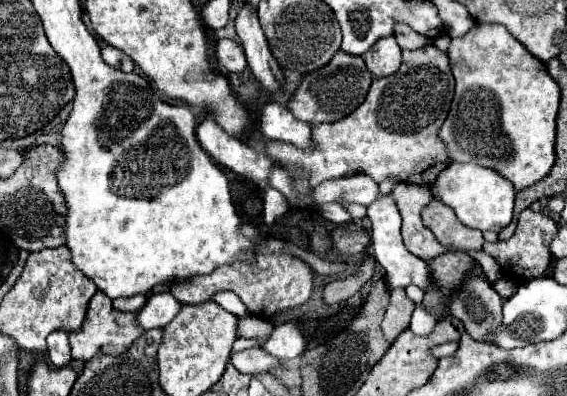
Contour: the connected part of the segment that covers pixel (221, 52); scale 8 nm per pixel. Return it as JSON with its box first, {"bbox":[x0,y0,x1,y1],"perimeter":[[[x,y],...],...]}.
{"bbox":[216,39,246,73],"perimeter":[[[220,39],[216,45],[216,55],[218,55],[220,65],[228,73],[242,73],[246,69],[244,49],[232,39]]]}

